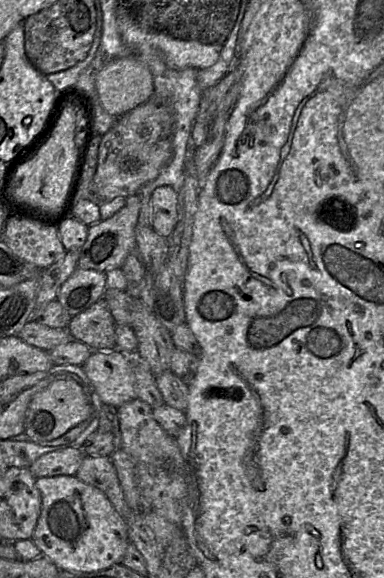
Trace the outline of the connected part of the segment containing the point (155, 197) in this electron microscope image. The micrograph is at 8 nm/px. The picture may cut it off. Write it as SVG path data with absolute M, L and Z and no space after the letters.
M169 185L159 186L151 193L151 227L168 238L179 220L179 193Z

